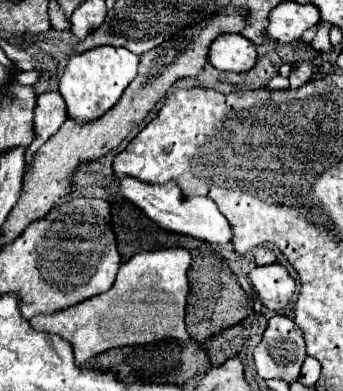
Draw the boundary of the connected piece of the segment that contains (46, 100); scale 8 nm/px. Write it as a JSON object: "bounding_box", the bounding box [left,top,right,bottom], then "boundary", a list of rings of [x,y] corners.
{"bounding_box":[25,90,67,164],"boundary":[[[59,90],[39,94],[35,108],[35,140],[25,152],[27,164],[33,160],[33,154],[61,128],[65,120],[67,120],[67,108]]]}

